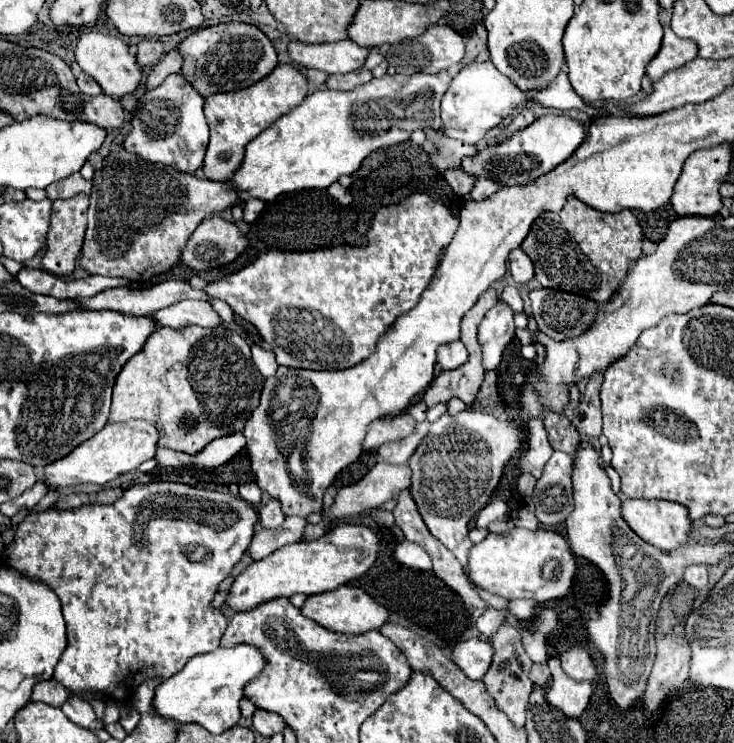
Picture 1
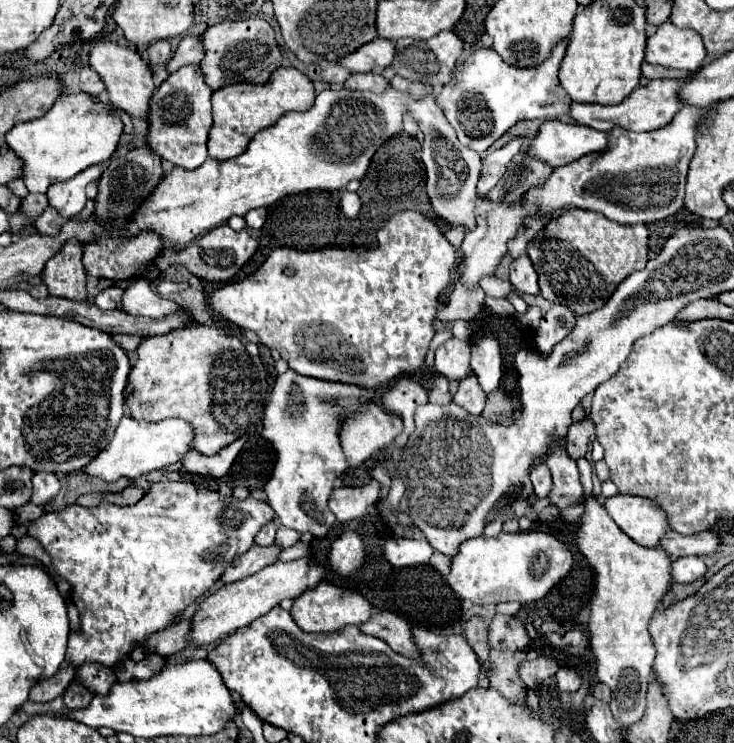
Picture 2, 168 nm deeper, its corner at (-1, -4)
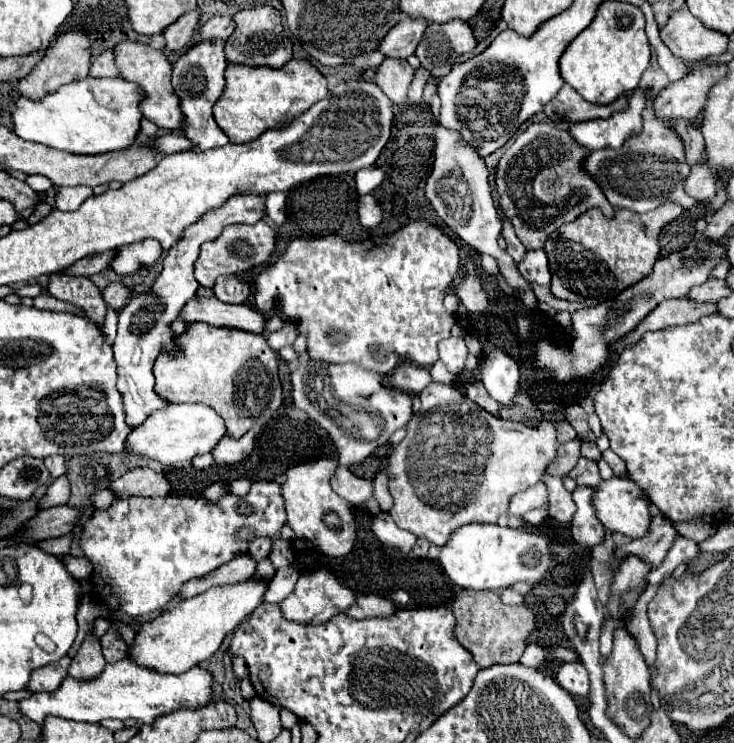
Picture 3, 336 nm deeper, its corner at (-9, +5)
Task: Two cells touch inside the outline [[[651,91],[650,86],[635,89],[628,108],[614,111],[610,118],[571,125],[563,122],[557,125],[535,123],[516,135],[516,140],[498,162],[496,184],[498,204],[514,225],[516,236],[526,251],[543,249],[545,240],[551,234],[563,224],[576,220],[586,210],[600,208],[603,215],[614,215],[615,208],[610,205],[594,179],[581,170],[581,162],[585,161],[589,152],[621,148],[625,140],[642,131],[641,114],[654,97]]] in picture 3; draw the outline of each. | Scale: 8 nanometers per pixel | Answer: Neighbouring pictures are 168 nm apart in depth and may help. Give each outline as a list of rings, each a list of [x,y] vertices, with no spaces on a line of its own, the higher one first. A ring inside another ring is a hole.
[[[650,86],[635,89],[628,108],[614,111],[610,118],[571,124],[568,133],[578,145],[587,148],[587,153],[605,148],[621,148],[625,140],[642,131],[641,114],[654,97],[651,91]]]
[[[558,122],[557,125],[530,124],[524,132],[516,135],[516,140],[498,162],[496,176],[498,204],[501,205],[504,214],[514,225],[516,236],[526,247],[526,251],[543,249],[545,240],[551,234],[561,228],[563,224],[576,220],[586,210],[600,208],[603,215],[609,217],[614,215],[615,208],[610,205],[598,184],[581,170],[581,162],[587,158],[587,148],[577,144],[568,133],[568,128],[569,125],[563,122]]]

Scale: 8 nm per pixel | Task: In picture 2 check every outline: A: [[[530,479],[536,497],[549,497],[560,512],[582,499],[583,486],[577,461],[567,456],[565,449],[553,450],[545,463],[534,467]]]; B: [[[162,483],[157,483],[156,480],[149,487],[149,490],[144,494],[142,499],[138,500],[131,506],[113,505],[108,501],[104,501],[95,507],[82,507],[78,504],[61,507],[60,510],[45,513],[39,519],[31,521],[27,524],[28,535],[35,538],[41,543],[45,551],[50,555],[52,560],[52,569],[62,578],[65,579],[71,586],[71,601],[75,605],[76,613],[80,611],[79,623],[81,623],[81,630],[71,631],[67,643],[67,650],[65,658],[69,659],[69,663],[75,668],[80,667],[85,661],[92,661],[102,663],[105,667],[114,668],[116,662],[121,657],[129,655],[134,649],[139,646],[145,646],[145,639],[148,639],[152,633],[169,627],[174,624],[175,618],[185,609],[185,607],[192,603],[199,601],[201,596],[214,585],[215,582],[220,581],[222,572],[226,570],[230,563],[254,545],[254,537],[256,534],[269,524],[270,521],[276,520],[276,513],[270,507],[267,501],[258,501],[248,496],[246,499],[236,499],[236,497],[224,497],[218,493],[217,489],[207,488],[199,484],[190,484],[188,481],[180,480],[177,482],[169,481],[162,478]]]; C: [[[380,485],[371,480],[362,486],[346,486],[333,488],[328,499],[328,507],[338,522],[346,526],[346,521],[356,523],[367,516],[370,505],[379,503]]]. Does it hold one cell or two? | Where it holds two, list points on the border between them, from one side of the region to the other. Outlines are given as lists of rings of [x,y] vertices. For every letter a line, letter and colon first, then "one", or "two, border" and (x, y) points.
A: two, border (545, 463), (552, 480), (548, 496)
B: one
C: one

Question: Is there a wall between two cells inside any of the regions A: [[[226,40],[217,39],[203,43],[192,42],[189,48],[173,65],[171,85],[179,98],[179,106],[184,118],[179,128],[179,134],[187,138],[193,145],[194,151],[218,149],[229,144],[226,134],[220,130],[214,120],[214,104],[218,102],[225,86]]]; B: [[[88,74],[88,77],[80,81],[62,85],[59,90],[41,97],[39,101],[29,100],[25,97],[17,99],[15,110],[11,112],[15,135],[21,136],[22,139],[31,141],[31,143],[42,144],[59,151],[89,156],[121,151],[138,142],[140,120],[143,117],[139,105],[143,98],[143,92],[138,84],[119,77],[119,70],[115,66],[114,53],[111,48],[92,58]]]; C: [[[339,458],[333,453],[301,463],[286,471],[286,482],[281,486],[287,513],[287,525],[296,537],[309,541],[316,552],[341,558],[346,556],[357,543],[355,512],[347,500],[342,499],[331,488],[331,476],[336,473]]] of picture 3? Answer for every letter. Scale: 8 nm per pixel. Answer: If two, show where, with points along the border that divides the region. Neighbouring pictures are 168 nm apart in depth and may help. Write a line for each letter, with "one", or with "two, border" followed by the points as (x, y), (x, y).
A: one
B: two, border (88, 75), (93, 77), (118, 77)
C: one

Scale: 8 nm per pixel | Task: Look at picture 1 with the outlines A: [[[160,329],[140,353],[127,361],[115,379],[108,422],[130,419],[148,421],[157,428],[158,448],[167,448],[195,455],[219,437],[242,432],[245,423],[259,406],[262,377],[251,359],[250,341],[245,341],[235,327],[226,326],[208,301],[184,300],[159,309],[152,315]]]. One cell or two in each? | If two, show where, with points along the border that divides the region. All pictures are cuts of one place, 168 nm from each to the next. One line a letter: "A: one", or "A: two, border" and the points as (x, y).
A: two, border (224, 325), (205, 327), (198, 324), (189, 324), (176, 328), (165, 325), (160, 326)

